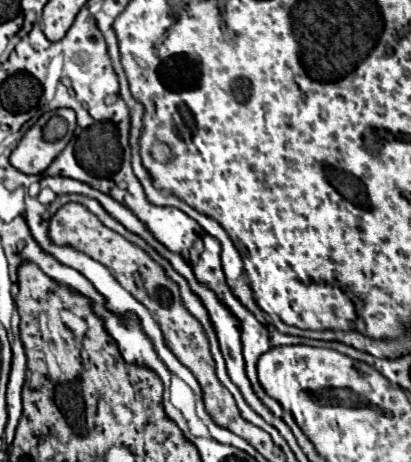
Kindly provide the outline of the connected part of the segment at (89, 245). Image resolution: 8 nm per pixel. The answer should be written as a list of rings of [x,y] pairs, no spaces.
[[[66,204],[52,216],[50,228],[48,228],[48,238],[56,246],[72,246],[78,252],[84,252],[86,256],[90,256],[96,262],[104,264],[112,272],[112,276],[118,280],[118,284],[124,290],[128,290],[140,304],[144,304],[150,310],[152,318],[160,324],[164,342],[168,344],[172,354],[196,376],[196,380],[204,388],[204,406],[206,406],[206,412],[212,416],[212,420],[216,424],[220,424],[222,428],[228,428],[230,432],[238,434],[244,440],[248,440],[248,432],[252,432],[252,436],[260,436],[260,432],[264,432],[264,430],[248,424],[240,416],[232,394],[216,378],[214,360],[212,360],[212,354],[210,354],[210,348],[208,348],[208,340],[202,332],[202,326],[182,306],[178,286],[170,278],[166,278],[164,270],[142,248],[134,246],[132,242],[128,242],[120,234],[108,230],[94,214],[90,214],[80,204]]]

